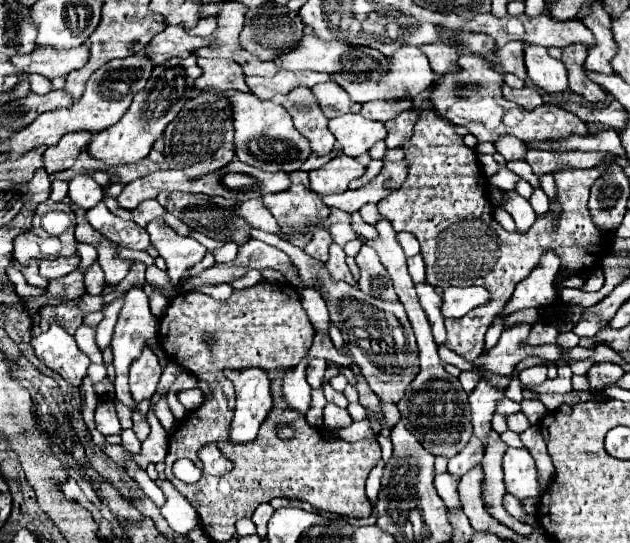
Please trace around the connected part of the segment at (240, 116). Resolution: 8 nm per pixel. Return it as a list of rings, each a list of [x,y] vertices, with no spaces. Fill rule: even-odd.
[[[232,92],[230,100],[234,110],[234,148],[238,160],[268,172],[300,170],[304,160],[312,154],[310,140],[294,128],[292,116],[288,116],[286,108],[274,104],[272,100],[260,100],[252,92]]]

